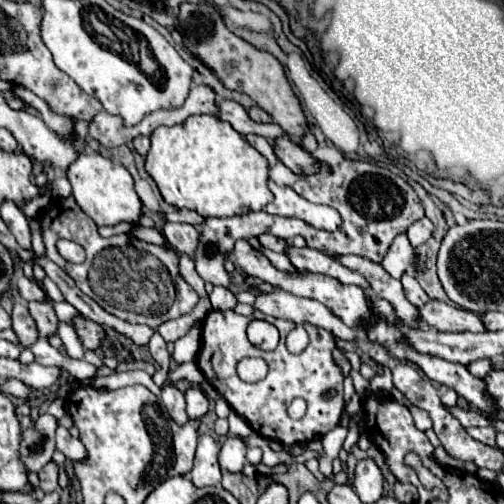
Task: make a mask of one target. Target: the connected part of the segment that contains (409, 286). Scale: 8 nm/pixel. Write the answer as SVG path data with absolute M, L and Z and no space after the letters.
M404 273L400 281L402 281L402 285L404 285L406 299L408 299L412 305L420 307L420 305L424 305L424 303L430 299L430 297L424 293L424 289L418 285L418 281L416 281L410 273Z

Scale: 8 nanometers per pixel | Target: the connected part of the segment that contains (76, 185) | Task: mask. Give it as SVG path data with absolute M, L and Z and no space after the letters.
M80 151L80 157L68 167L68 179L72 183L72 195L82 211L96 225L118 225L122 221L140 225L142 201L134 191L134 179L124 165L114 163L102 155L88 155Z

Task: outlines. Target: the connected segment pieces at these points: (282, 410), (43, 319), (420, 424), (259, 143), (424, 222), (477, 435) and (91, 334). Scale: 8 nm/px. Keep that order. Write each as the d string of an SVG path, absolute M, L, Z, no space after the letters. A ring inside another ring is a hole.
M210 311L202 321L202 345L196 359L198 369L256 433L270 441L280 441L282 445L308 443L312 441L312 435L322 437L340 423L342 416L344 376L340 367L332 361L332 350L337 347L336 339L316 325L304 323L302 327L308 331L310 343L306 351L292 355L286 349L286 335L294 329L292 321L268 317L260 311L254 311L250 317L238 315L234 311ZM254 319L268 321L280 331L280 343L274 351L260 351L248 341L246 327ZM244 357L262 357L268 363L268 375L258 383L244 383L236 373L236 365ZM328 391L336 391L336 395L328 399ZM296 397L302 397L308 403L306 415L298 421L290 419L286 411Z
M46 297L46 301L30 301L28 303L28 311L32 315L32 319L36 321L38 327L38 335L40 337L52 337L58 331L58 317L54 313L54 303L50 301L50 297Z
M410 407L410 413L412 413L412 417L414 417L414 421L416 421L416 427L418 427L420 431L428 431L428 429L432 429L432 419L430 419L428 413L424 413L424 409Z
M246 135L246 141L248 141L248 143L250 143L258 153L262 153L262 155L268 159L270 167L278 161L276 155L274 155L274 151L272 151L272 145L270 145L264 137L260 137L260 135Z
M424 217L424 219L416 221L416 223L412 223L412 225L408 227L406 235L408 235L410 243L412 243L414 247L418 247L418 245L422 245L426 239L430 239L430 235L432 235L432 229L434 229L432 221L428 221L428 219Z
M488 425L488 427L472 427L472 429L468 429L468 435L472 439L496 449L496 429L492 425Z
M78 315L78 317L74 319L74 329L76 329L82 345L84 345L86 349L90 349L90 351L94 351L96 347L100 347L102 341L104 341L104 331L102 331L102 327L100 327L98 323L90 321L90 319L84 319L82 315Z

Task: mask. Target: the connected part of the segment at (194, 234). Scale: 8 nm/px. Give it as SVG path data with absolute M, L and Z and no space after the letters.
M164 223L162 227L162 233L166 237L166 241L170 243L172 249L176 249L178 253L186 253L186 255L192 255L196 251L196 245L198 245L198 229L188 225L188 223Z

